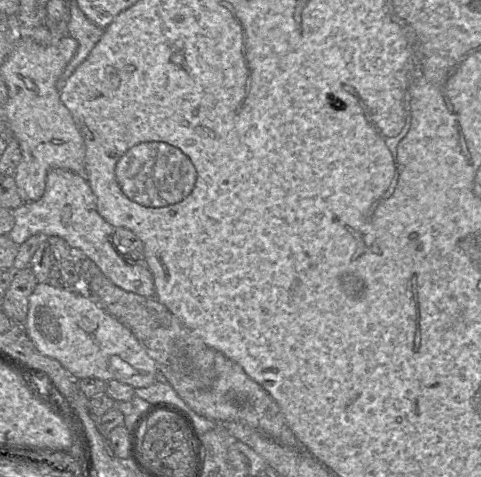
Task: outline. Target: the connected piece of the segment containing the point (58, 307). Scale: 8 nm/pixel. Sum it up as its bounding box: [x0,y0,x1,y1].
[22,282,165,389]

